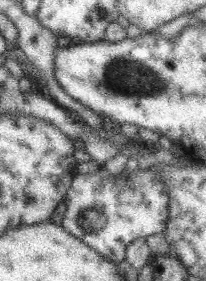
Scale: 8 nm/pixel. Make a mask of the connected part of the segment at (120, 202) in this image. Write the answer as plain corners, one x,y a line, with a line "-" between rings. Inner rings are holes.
153,160
148,169
140,168
134,173
129,173
125,168
115,176
109,175
102,166
101,170
95,173
77,173
72,177
71,187
62,204
62,226
71,235
79,234
83,243
102,256
122,264
127,246
132,241
165,231
169,217
169,201
168,187
162,182
157,164
-
87,208
99,210
105,220
95,231
80,233
77,221
81,211

